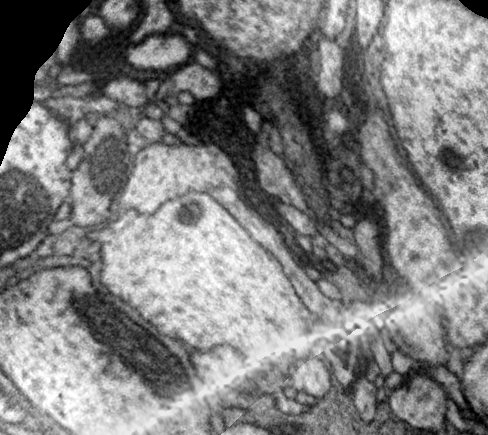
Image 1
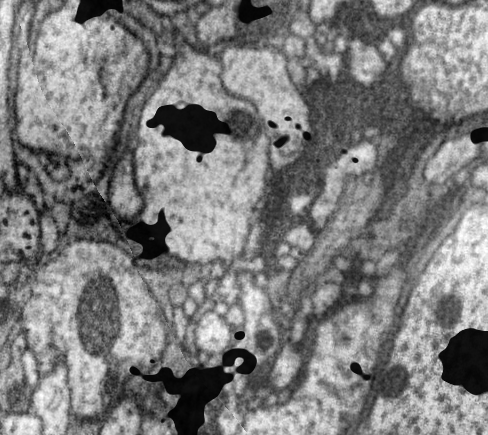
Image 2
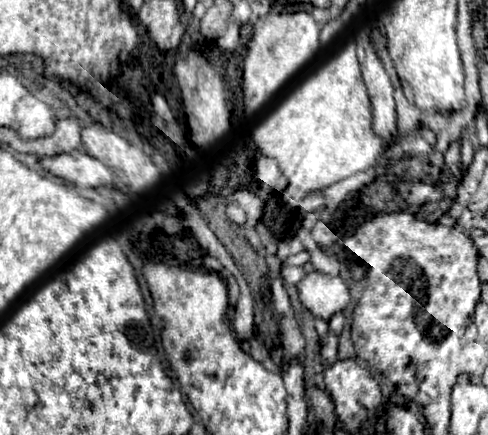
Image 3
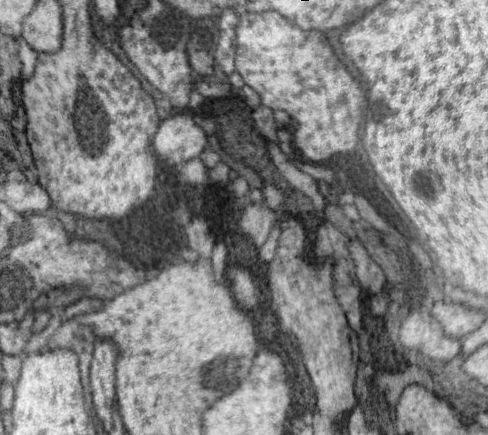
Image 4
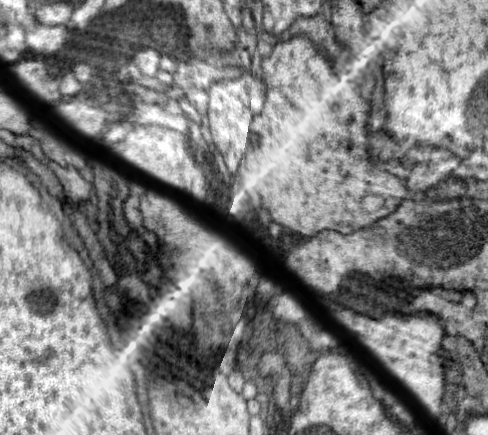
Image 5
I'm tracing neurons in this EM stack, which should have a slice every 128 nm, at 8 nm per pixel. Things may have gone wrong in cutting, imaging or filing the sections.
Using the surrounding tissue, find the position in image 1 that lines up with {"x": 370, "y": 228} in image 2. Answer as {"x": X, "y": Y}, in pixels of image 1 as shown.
{"x": 331, "y": 171}

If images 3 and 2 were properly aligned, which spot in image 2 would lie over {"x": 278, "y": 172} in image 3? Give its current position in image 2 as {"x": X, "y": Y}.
{"x": 224, "y": 235}

